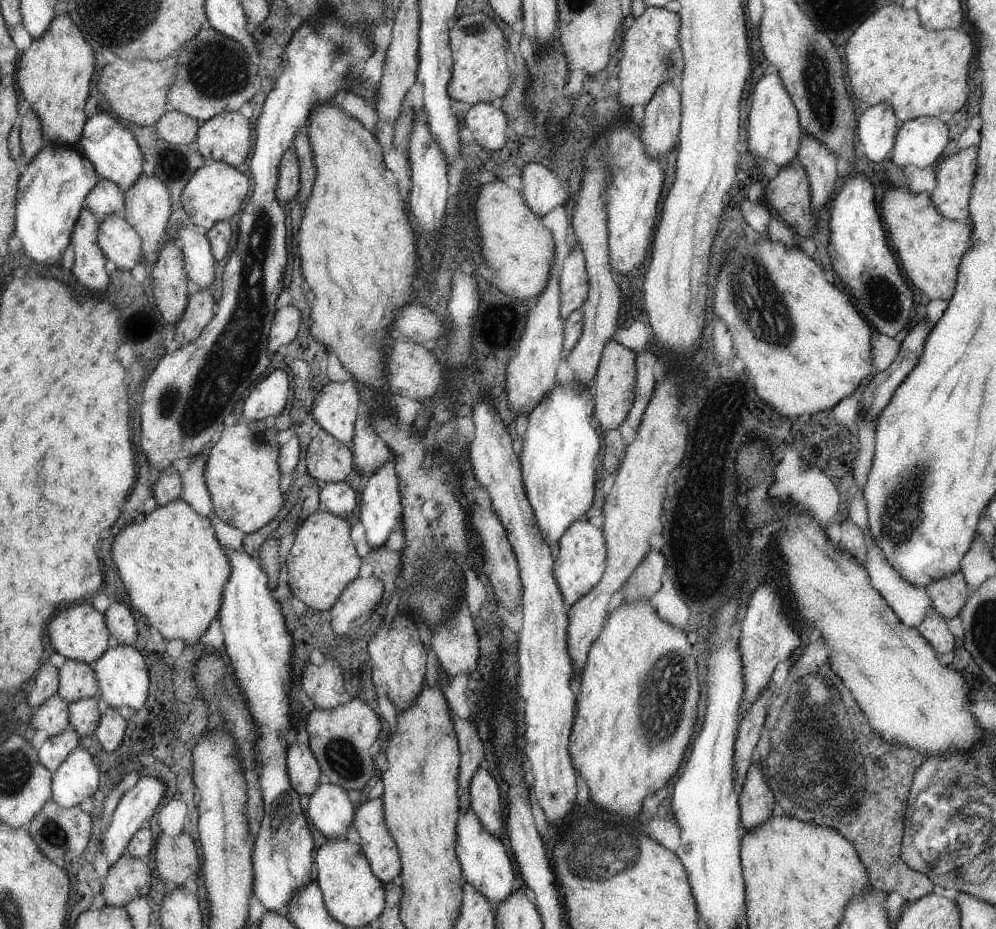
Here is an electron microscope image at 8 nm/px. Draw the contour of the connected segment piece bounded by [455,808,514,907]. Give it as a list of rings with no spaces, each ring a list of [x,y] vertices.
[[[468,808],[466,812],[460,812],[456,836],[458,836],[458,843],[455,852],[459,855],[460,864],[463,865],[464,880],[476,886],[492,906],[502,904],[514,892],[514,884],[512,884],[514,872],[510,866],[510,856],[502,846],[502,842],[494,838],[492,832],[488,832],[488,828],[484,828],[483,822],[472,808]]]

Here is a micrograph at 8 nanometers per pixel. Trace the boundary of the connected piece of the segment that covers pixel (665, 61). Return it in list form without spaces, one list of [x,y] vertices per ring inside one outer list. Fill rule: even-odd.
[[[646,7],[646,10],[635,17],[634,24],[624,32],[624,53],[619,62],[619,91],[617,94],[621,106],[633,108],[633,106],[646,106],[654,98],[656,91],[668,82],[677,82],[684,72],[684,58],[682,46],[678,46],[678,28],[680,28],[680,16],[672,14],[665,8]]]

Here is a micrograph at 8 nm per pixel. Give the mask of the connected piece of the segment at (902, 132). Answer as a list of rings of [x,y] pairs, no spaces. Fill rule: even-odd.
[[[918,117],[906,121],[897,130],[890,160],[902,168],[908,164],[926,168],[940,158],[948,140],[946,123],[938,118]]]

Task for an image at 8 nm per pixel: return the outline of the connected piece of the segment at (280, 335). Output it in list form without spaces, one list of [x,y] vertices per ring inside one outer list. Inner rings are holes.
[[[292,305],[279,308],[271,324],[268,350],[275,353],[280,347],[290,344],[300,332],[300,324],[302,324],[302,318],[298,308]]]

